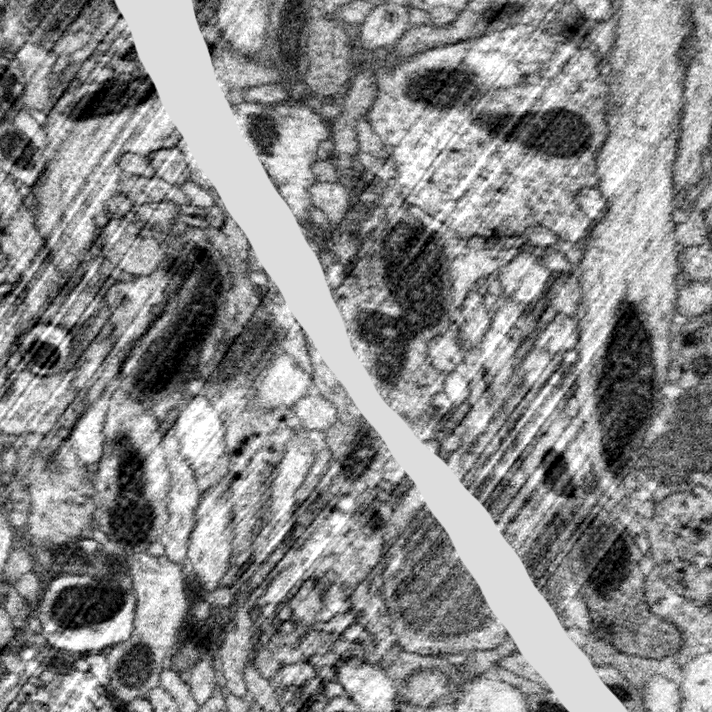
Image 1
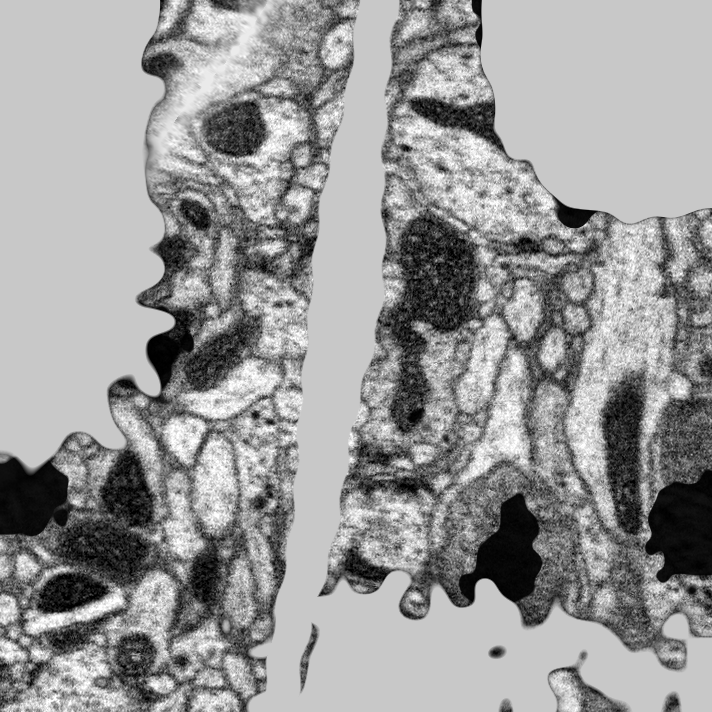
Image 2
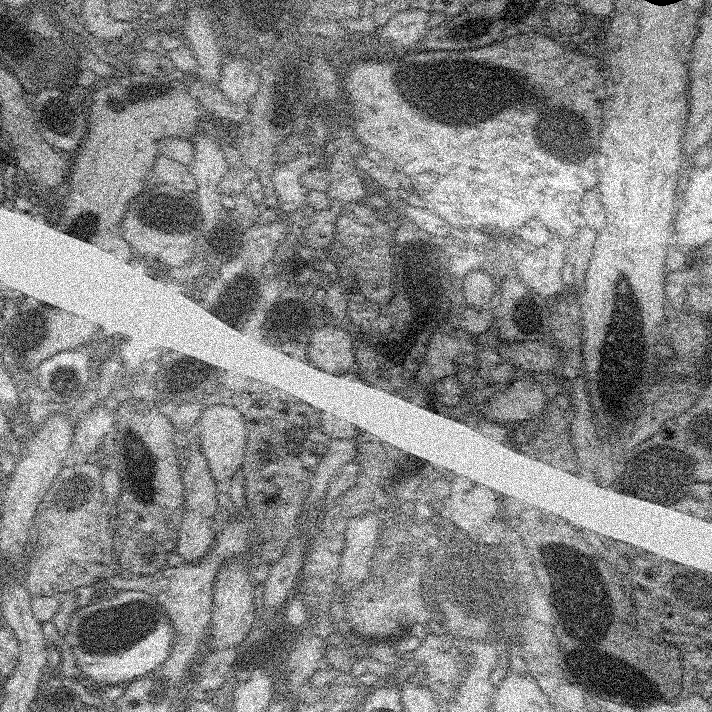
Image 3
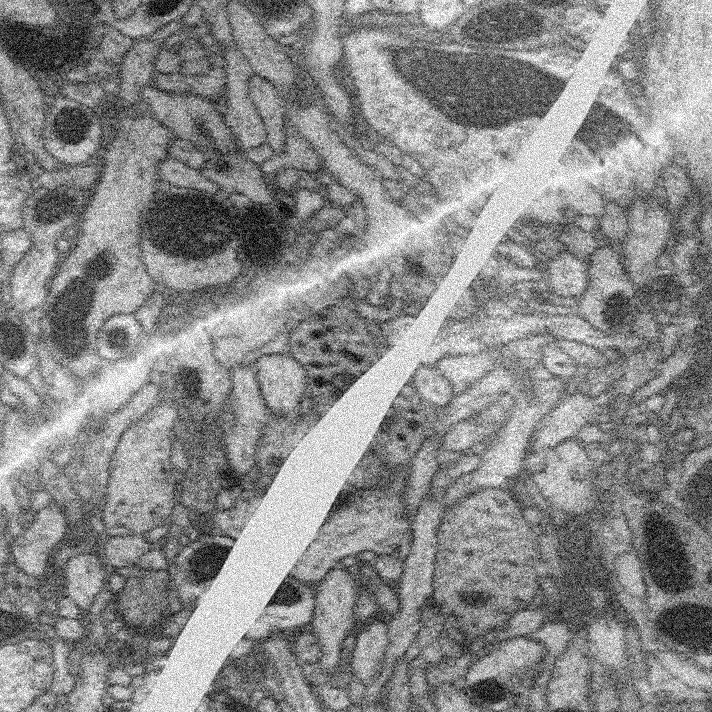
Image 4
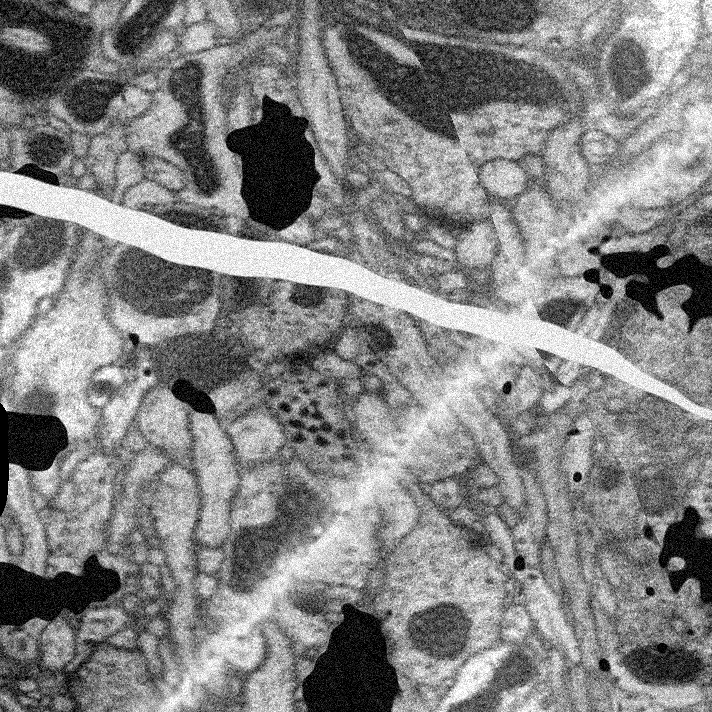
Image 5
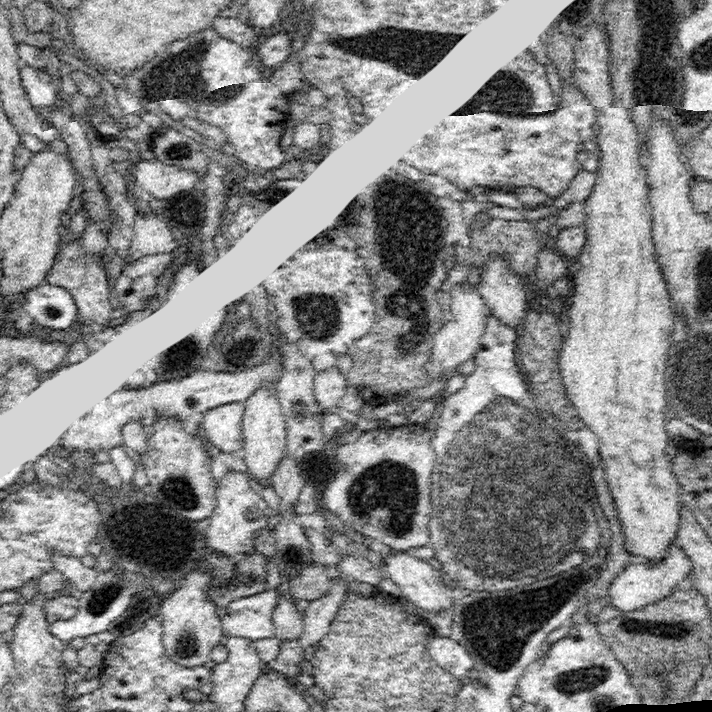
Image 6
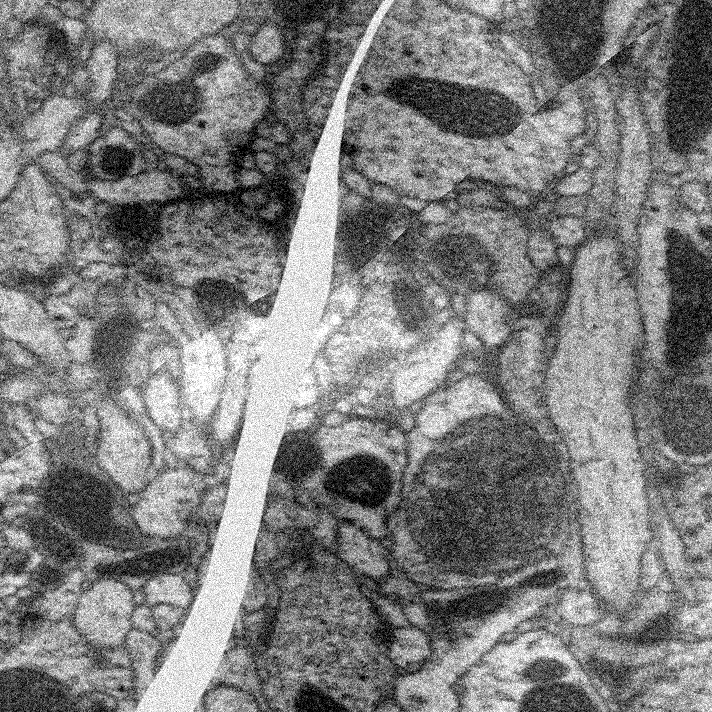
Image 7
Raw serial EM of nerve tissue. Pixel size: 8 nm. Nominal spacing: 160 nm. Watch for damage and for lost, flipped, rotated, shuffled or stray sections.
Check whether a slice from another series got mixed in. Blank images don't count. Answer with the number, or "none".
none

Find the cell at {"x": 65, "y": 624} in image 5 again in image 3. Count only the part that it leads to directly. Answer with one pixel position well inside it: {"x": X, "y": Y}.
{"x": 6, "y": 646}

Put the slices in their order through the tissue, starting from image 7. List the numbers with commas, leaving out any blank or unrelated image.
7, 6, 2, 1, 3, 4, 5

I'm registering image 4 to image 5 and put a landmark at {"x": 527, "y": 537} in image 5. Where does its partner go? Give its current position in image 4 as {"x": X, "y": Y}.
{"x": 571, "y": 510}

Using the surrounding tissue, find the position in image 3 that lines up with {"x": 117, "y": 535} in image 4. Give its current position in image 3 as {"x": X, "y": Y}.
{"x": 45, "y": 586}

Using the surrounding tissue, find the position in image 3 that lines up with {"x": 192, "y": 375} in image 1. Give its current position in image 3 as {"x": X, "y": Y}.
{"x": 208, "y": 396}

